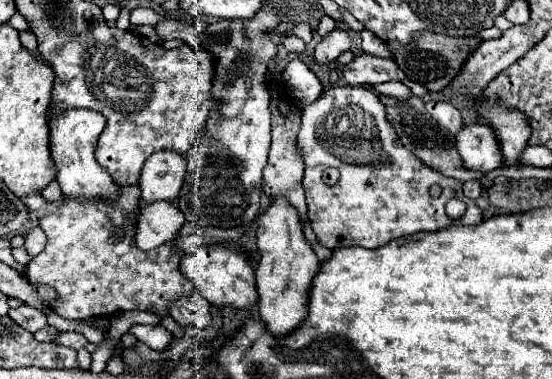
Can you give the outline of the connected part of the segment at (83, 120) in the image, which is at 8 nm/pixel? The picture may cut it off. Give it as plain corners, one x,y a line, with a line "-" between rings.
66,108
62,112
48,110
48,128
50,128
50,154
56,166
56,180
64,194
72,198
116,198
116,184
112,176
94,160
94,148
98,136
104,130
104,116
94,110

